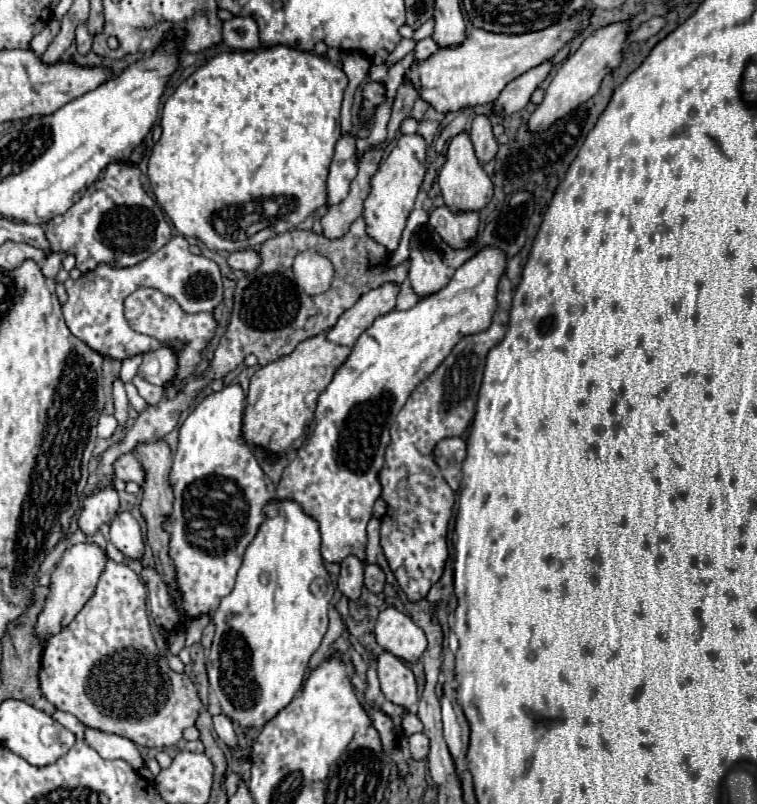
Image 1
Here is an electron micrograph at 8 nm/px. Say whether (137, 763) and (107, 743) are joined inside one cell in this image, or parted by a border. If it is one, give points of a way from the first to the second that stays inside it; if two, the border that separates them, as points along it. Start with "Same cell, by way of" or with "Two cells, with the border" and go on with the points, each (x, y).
Same cell, by way of (123, 748)

